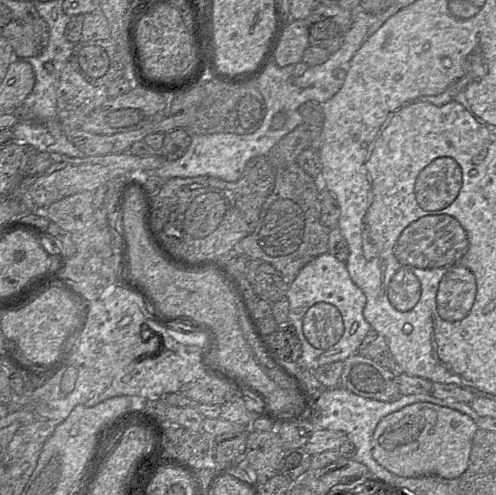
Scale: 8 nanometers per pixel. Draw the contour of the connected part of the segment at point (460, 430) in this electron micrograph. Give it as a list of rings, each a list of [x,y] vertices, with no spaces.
[[[416,402],[380,420],[372,436],[372,455],[397,476],[436,475],[453,479],[468,468],[472,439],[477,430],[475,421],[464,413],[429,402]]]

